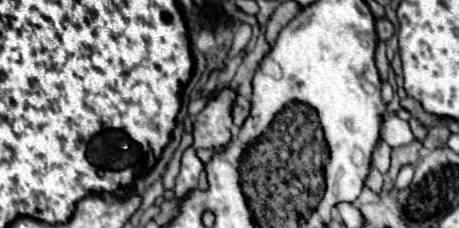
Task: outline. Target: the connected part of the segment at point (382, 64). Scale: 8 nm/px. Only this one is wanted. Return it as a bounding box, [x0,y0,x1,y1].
[375,40,389,80]

